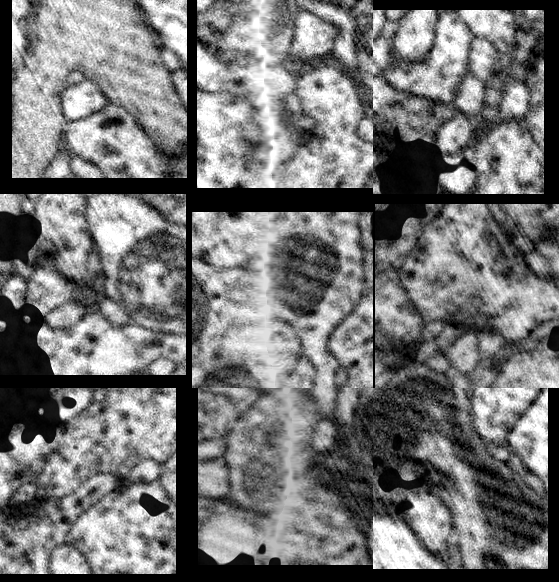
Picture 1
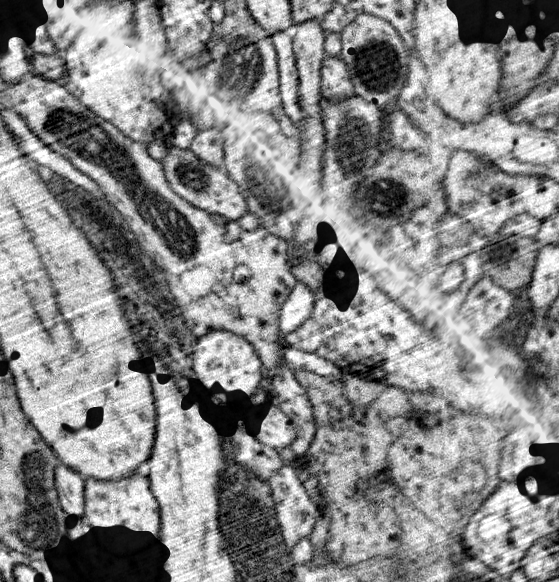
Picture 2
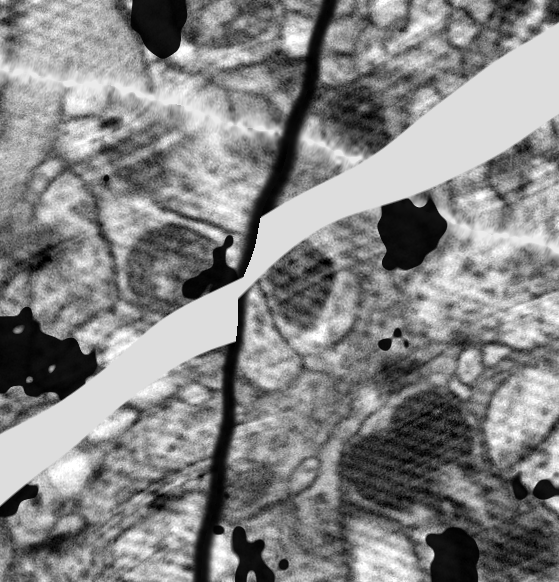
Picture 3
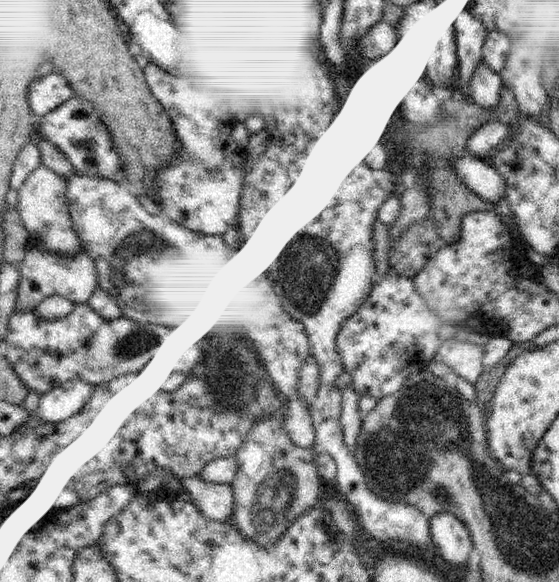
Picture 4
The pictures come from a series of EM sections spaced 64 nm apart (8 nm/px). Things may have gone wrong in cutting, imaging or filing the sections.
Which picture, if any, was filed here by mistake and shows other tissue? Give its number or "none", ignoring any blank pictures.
2

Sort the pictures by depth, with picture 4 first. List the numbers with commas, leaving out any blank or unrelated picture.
4, 1, 3

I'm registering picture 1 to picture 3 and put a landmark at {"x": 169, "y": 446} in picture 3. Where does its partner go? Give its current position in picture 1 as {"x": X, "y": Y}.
{"x": 127, "y": 429}

